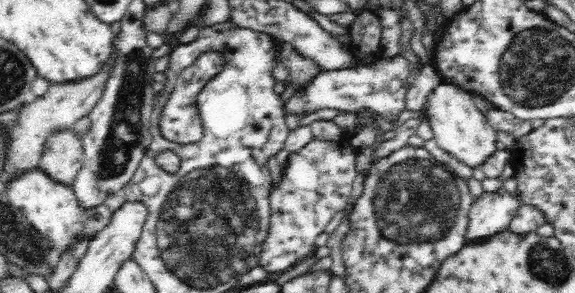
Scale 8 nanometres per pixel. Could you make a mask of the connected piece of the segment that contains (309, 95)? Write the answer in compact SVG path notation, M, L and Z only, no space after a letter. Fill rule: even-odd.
M398 55L393 58L380 58L372 66L358 64L348 69L321 71L320 75L311 82L305 82L303 87L295 91L295 95L284 103L284 113L286 116L303 117L327 108L355 113L361 109L369 109L394 124L399 114L405 111L408 91L405 81L408 79L410 67L408 60L403 55ZM393 81L401 83L401 87L391 87Z

